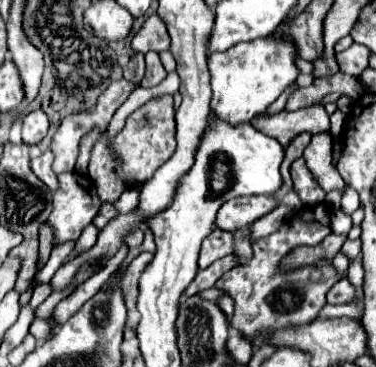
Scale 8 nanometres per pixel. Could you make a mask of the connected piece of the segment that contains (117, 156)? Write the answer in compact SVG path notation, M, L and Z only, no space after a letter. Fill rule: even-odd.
M169 94L149 100L127 118L123 130L111 142L105 136L101 136L99 142L93 146L89 176L97 186L97 194L103 202L115 202L127 186L147 182L155 174L155 170L171 158L177 146L175 112L171 112L171 104L173 96Z

